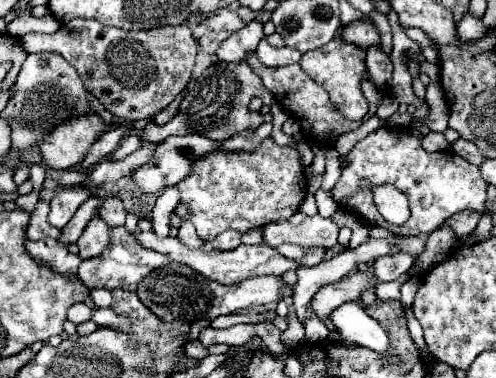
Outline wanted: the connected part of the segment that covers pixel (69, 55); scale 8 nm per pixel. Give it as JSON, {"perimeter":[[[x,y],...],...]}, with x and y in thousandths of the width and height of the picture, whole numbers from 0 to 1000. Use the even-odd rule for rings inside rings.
{"perimeter":[[[151,48],[127,63],[111,90],[50,90],[42,101],[54,138],[115,138],[147,169],[171,212],[175,238],[248,317],[284,317],[337,286],[385,212],[397,106],[381,69],[321,69],[308,79],[252,85],[208,69],[196,53]],[[304,159],[313,180],[304,180]]]}

